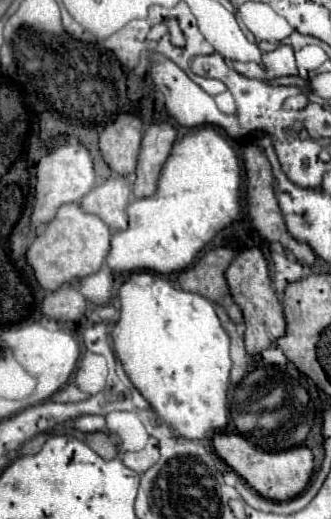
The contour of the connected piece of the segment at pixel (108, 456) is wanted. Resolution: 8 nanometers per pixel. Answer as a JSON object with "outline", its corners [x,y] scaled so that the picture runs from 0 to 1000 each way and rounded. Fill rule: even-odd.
{"outline":[[[284,832],[284,836],[254,836],[248,844],[254,844],[254,852],[260,852],[296,879],[308,879],[314,886],[338,886],[338,882],[356,879],[356,863],[350,863],[350,855],[332,848],[326,836],[314,836],[314,832]]]}

